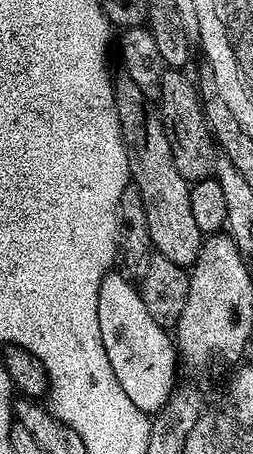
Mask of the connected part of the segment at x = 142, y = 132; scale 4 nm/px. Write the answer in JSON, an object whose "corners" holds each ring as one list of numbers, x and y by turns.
{"corners":[[126,76,117,77,112,91,118,112,118,124,124,137,124,144,128,147,128,173,142,196,142,204,146,208,146,224,150,228,150,240,155,253,166,256,166,260,174,264,191,268,199,255,202,235,198,224,194,224,194,215,190,209,190,192,188,191,190,184,180,175,178,168,174,168,174,156,170,152,170,140,166,140,164,122,160,119,157,107,145,96,142,88,134,84,134,80]]}

